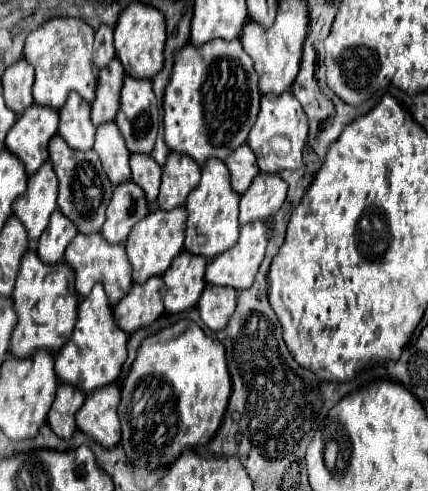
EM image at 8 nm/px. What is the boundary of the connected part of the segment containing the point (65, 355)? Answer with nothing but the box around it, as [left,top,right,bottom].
[55,285,129,393]

